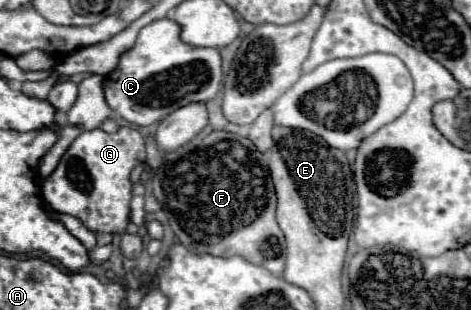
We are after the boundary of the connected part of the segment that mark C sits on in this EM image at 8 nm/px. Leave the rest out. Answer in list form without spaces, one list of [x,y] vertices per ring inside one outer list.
[[[157,19],[139,31],[131,51],[121,55],[117,69],[105,79],[105,97],[109,107],[133,125],[151,125],[191,103],[207,103],[217,97],[223,69],[221,55],[215,47],[187,45],[179,37],[179,23]]]

